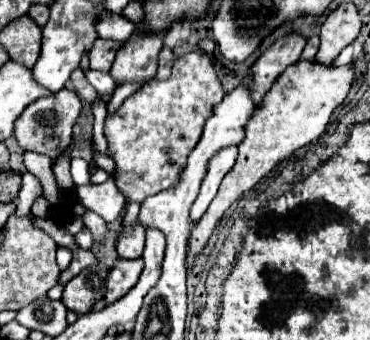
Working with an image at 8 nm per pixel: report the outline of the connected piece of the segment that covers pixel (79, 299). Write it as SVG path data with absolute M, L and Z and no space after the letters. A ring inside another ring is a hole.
M103 265L83 269L77 277L73 277L65 285L63 291L65 307L79 315L89 313L89 309L105 295L105 279L107 279L107 267Z

